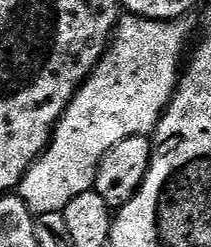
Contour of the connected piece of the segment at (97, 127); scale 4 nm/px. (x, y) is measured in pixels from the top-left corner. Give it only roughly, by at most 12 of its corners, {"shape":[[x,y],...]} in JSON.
{"shape":[[119,16],[18,185],[35,215],[93,190],[100,159],[153,134],[186,19]]}

